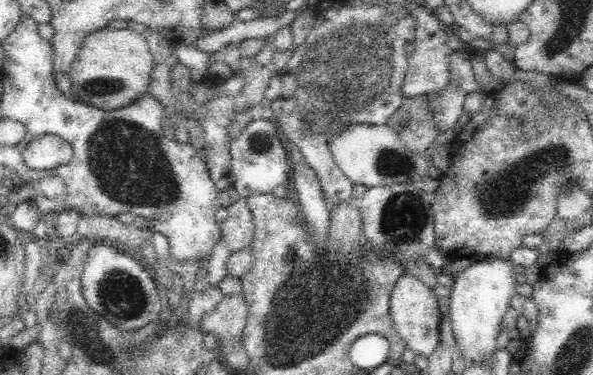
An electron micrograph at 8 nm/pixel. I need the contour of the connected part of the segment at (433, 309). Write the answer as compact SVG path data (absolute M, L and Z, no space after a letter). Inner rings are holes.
M404 272L393 286L390 297L390 317L396 332L406 342L406 347L411 348L415 354L421 354L428 358L440 339L439 326L442 314L435 292L426 286L420 278Z

